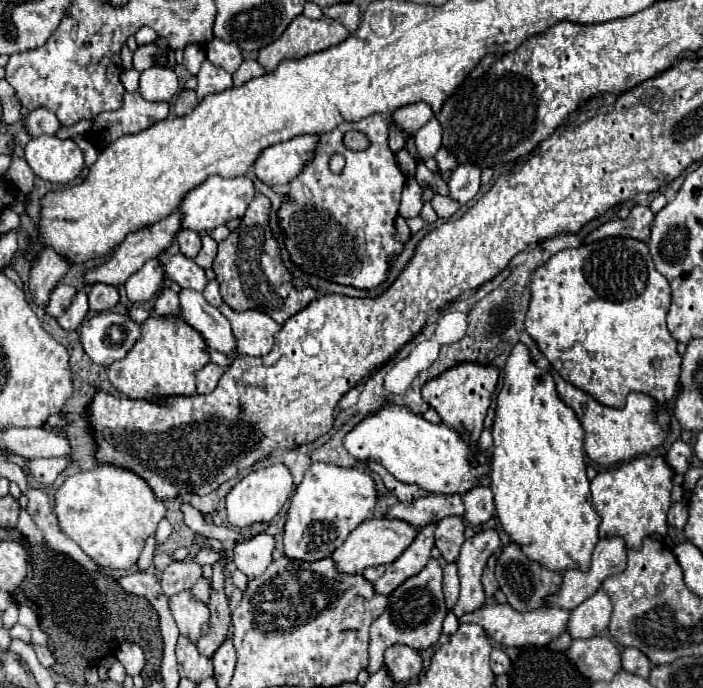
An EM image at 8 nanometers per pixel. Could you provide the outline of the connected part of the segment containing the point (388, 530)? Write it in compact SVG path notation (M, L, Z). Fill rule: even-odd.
M367 519L357 529L353 529L349 533L345 543L337 551L333 551L331 559L337 563L337 571L347 573L347 575L355 575L355 573L361 573L365 567L371 567L371 565L393 563L411 545L415 535L417 535L417 529L405 521L399 521L399 519Z

